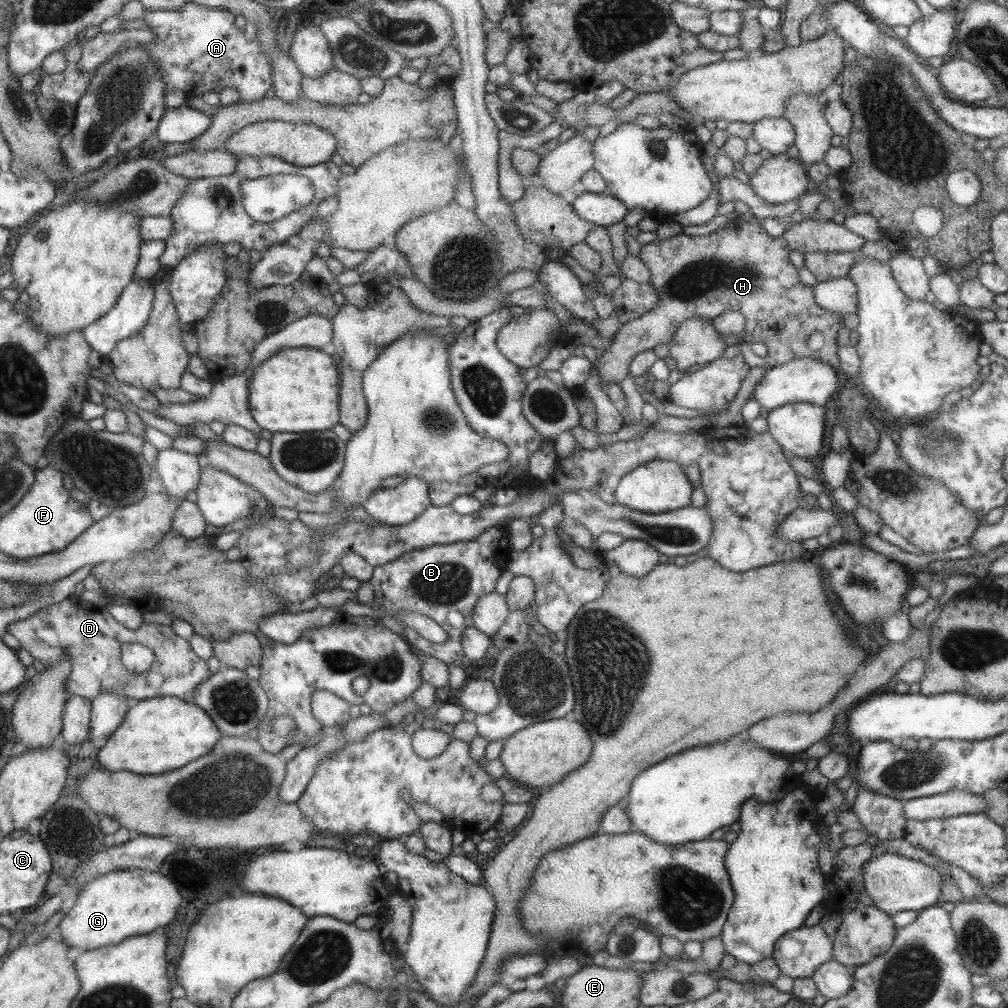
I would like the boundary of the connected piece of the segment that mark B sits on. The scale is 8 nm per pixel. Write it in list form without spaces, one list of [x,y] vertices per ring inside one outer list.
[[[493,526],[473,539],[407,550],[393,560],[373,567],[369,583],[377,604],[389,615],[401,612],[423,614],[435,620],[447,633],[447,641],[442,644],[429,643],[409,627],[403,629],[401,635],[416,650],[447,665],[451,690],[459,690],[465,684],[463,666],[453,664],[453,660],[464,659],[460,639],[465,628],[473,626],[473,606],[480,597],[494,591],[499,574],[507,569],[511,551],[507,529]]]

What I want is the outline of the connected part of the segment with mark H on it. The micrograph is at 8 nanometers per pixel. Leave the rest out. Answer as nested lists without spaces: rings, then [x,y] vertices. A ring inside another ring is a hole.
[[[740,216],[727,222],[707,236],[687,236],[678,233],[668,240],[653,241],[640,249],[638,258],[650,272],[650,283],[657,293],[657,304],[625,324],[621,324],[614,334],[611,345],[598,353],[597,376],[603,390],[607,384],[620,383],[628,373],[633,357],[645,350],[652,350],[657,344],[671,341],[675,326],[689,317],[714,319],[727,311],[739,311],[745,319],[743,342],[763,343],[767,349],[765,363],[769,367],[779,366],[793,359],[809,357],[827,363],[839,371],[837,343],[839,329],[843,327],[842,316],[822,309],[815,302],[813,287],[799,281],[797,269],[789,262],[791,250],[782,237],[769,236],[763,227]]]

